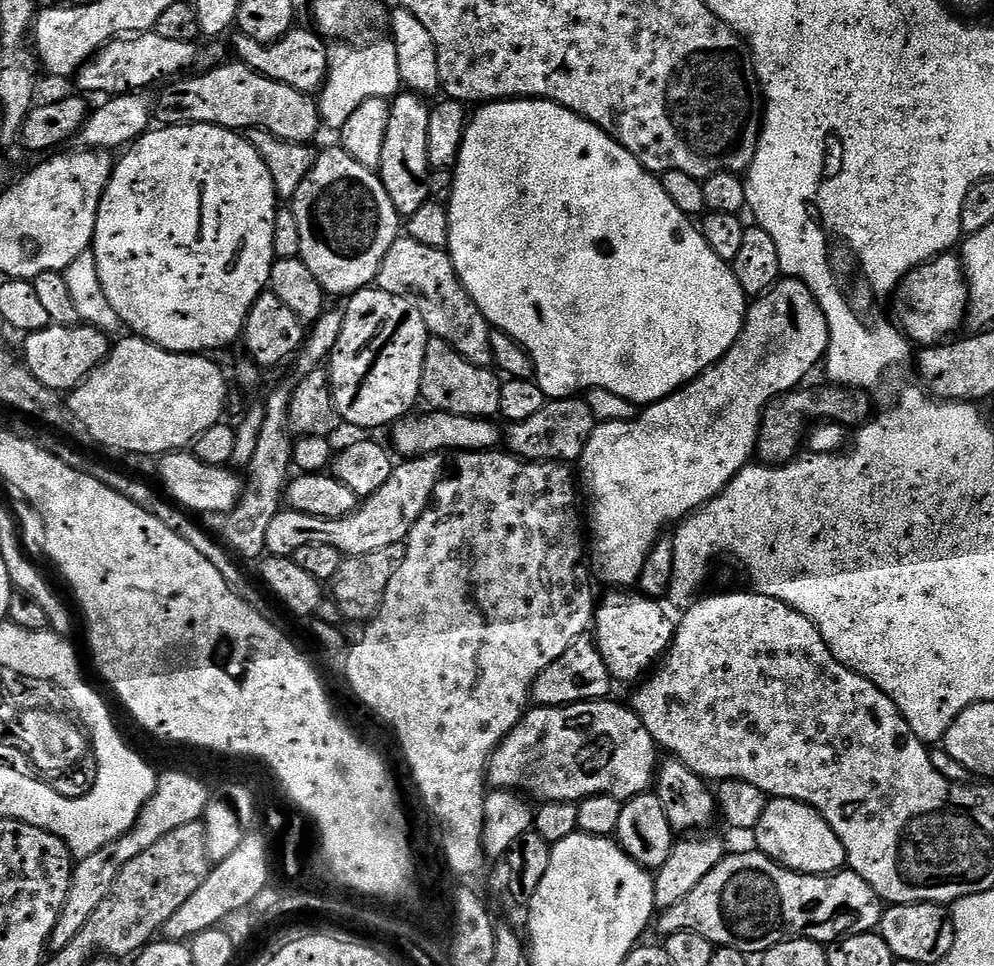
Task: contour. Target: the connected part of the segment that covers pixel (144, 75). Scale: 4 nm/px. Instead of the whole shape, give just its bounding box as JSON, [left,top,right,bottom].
[74,30,198,98]

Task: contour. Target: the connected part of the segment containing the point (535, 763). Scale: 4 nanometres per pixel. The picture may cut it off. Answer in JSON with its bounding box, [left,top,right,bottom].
[486,698,658,804]

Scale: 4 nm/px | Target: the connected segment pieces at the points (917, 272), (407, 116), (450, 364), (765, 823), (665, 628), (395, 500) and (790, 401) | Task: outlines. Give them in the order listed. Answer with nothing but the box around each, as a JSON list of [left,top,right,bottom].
[[895,255,968,346],[378,90,433,218],[420,339,502,420],[754,799,848,876],[594,590,676,685],[266,454,445,557],[755,386,874,466]]

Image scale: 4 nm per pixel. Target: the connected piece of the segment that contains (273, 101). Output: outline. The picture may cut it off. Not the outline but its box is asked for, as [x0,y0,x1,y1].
[154,62,322,144]

